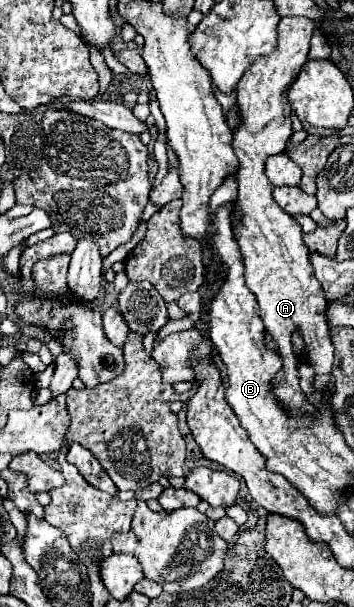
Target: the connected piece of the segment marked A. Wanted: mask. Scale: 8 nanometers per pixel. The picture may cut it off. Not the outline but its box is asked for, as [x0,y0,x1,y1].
[233,18,333,418]

